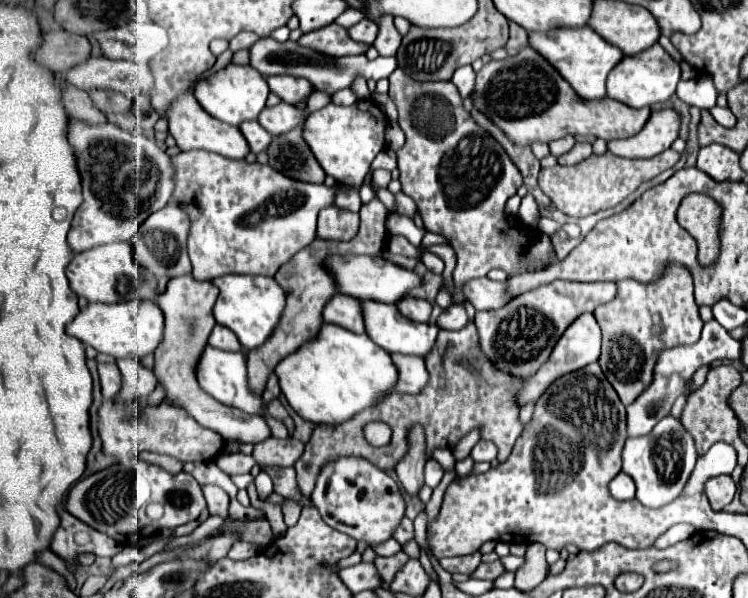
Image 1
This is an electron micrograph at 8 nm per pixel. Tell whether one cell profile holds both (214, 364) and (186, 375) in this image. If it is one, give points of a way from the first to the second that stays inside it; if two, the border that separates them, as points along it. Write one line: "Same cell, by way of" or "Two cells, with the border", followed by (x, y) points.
Two cells, with the border (207, 345), (196, 370), (200, 386), (210, 396), (213, 396), (218, 402), (226, 406), (241, 410), (252, 416), (265, 417)

